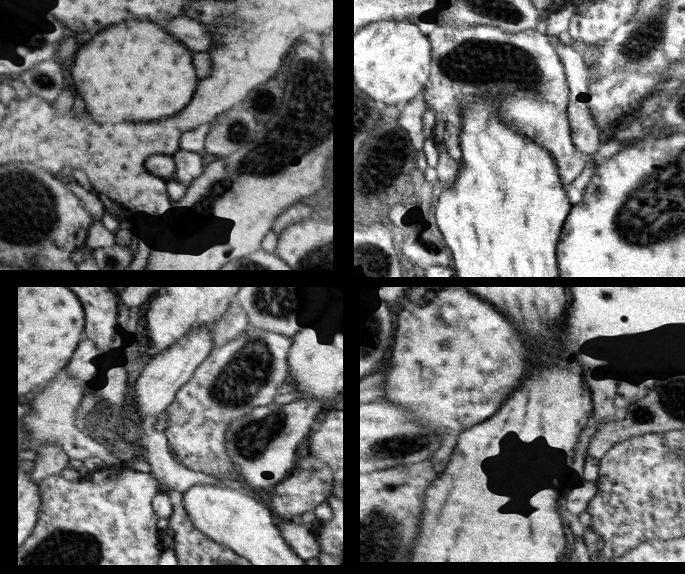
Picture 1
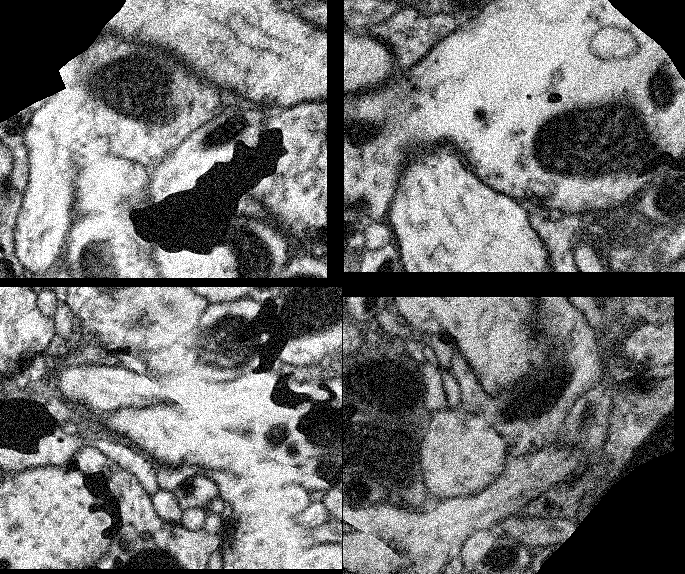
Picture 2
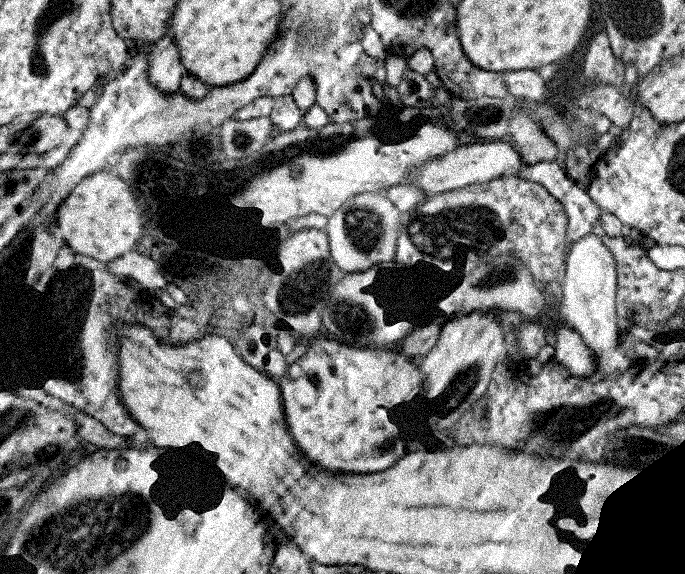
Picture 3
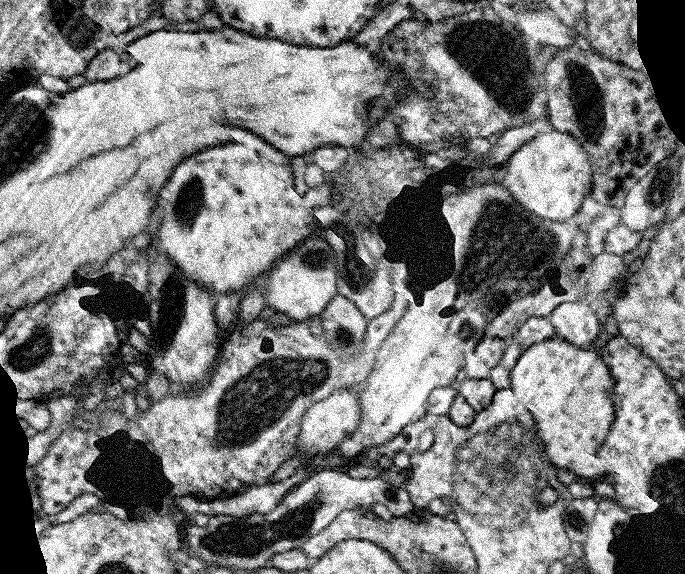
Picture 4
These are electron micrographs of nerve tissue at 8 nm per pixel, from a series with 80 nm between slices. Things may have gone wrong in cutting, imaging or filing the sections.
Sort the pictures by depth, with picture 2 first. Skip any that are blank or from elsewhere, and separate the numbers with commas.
2, 1, 3, 4

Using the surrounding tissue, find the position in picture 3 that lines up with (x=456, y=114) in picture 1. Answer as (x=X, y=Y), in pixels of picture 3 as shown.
(x=121, y=303)

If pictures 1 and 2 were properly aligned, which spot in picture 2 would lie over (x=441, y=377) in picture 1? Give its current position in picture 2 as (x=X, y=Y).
(x=284, y=167)

